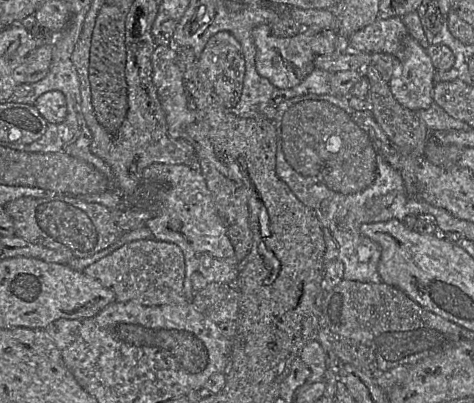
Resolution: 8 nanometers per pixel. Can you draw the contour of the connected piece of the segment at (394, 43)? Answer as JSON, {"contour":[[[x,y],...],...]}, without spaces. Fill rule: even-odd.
{"contour":[[[393,17],[389,19],[378,18],[374,23],[355,32],[349,38],[349,50],[354,52],[365,52],[365,53],[387,53],[387,54],[394,55],[395,57],[397,57],[399,61],[399,53],[403,47],[403,40],[407,36],[408,36],[408,30],[400,17]]]}

